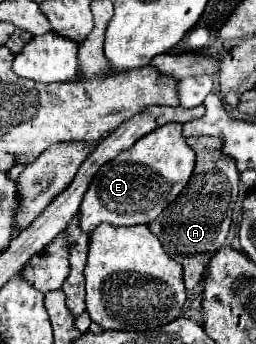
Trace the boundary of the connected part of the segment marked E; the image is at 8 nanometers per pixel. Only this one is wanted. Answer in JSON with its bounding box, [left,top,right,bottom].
[80,125,194,235]

